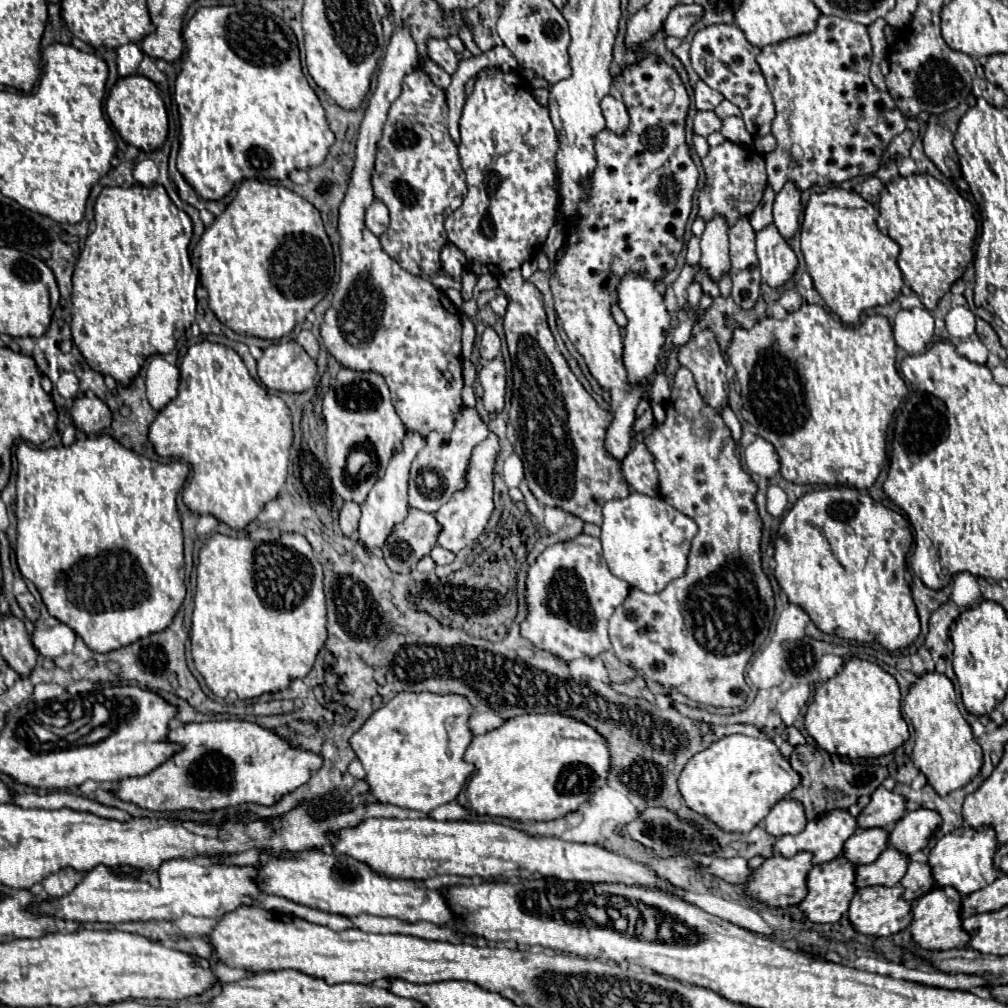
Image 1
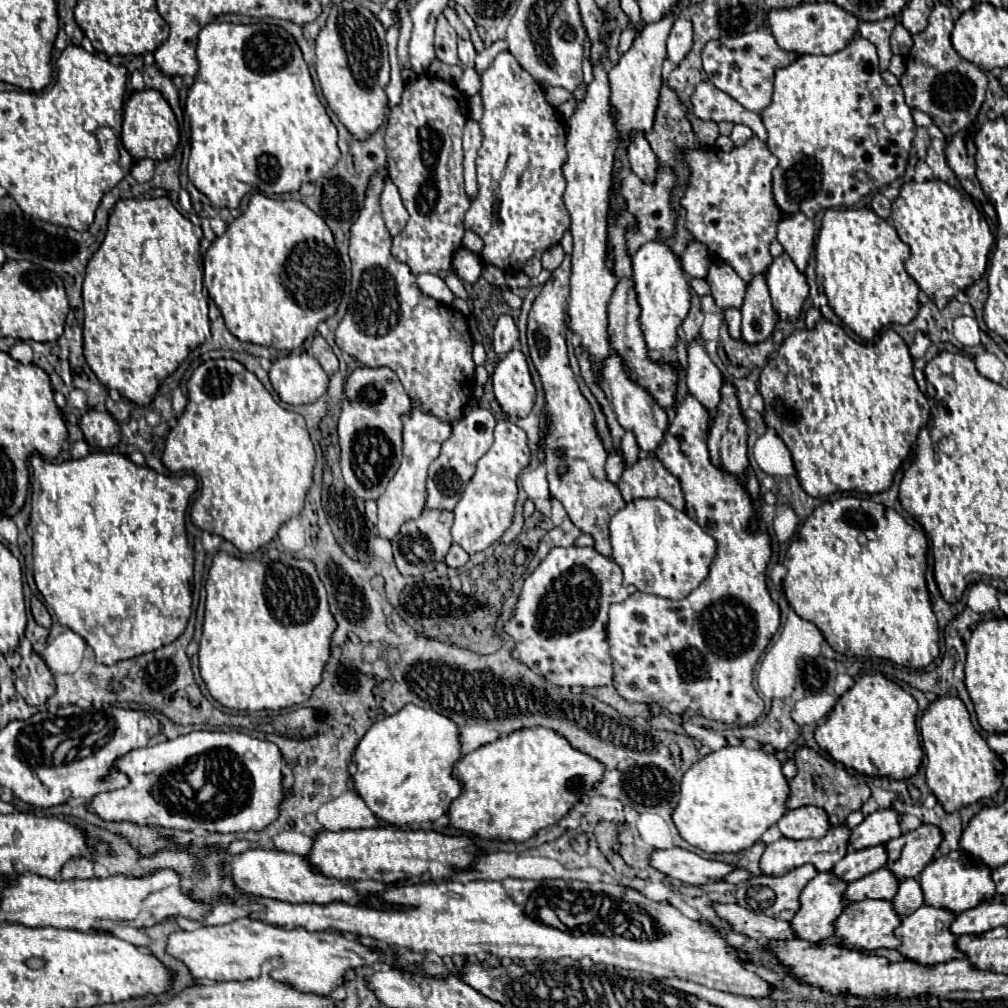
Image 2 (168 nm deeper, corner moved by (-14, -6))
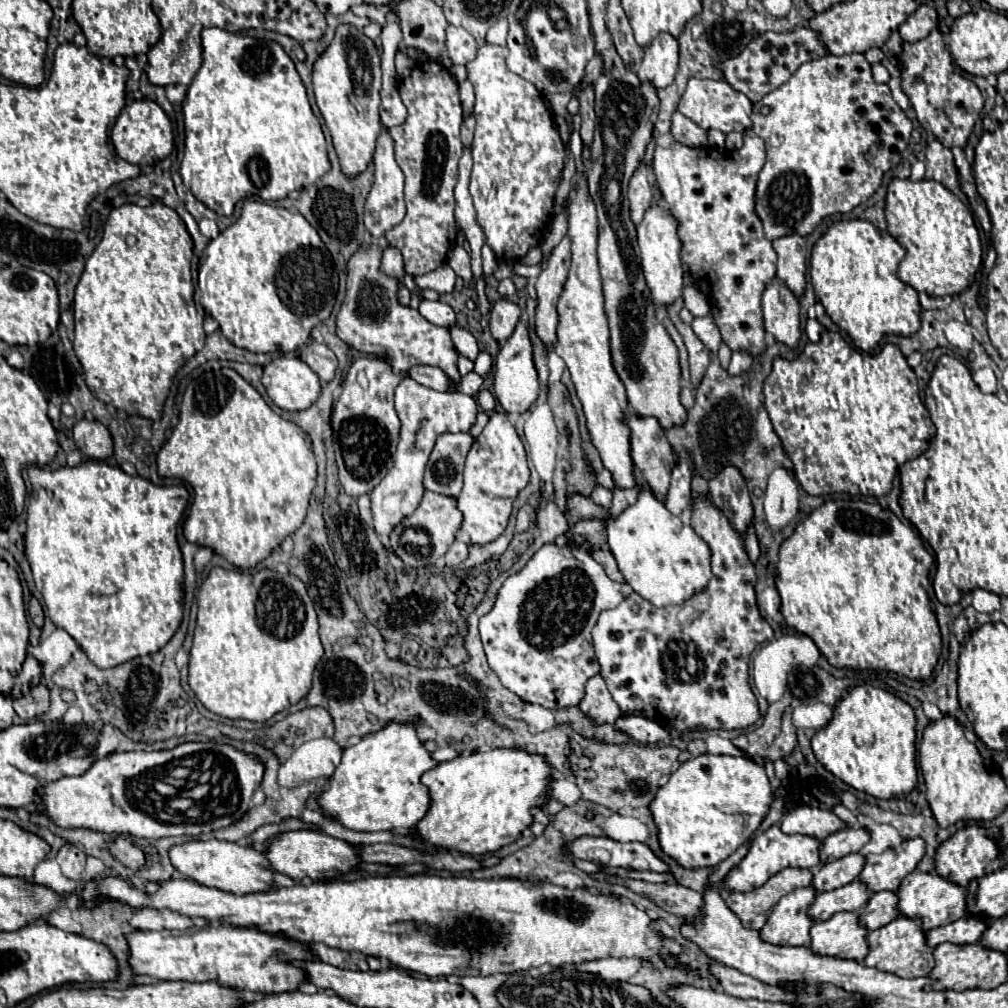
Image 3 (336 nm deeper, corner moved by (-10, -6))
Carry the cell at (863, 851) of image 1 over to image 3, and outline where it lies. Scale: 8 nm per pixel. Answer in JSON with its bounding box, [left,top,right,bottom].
[812,854,866,892]

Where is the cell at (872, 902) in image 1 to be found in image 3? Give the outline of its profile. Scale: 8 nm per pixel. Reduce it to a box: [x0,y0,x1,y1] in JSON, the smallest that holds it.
[810,912,870,960]

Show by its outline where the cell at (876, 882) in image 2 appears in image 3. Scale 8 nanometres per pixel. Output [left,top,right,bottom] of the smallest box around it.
[808,880,870,920]

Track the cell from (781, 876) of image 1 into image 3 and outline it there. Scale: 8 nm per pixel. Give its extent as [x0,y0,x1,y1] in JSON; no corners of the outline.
[726,868,812,930]

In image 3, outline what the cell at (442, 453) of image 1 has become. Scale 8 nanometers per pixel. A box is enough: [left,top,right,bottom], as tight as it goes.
[424,432,474,498]

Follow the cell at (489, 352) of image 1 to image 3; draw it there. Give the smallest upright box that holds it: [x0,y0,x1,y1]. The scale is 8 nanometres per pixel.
[490,300,520,344]

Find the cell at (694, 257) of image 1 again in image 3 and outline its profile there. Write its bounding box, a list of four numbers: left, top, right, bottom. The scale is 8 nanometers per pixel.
[684,284,710,316]

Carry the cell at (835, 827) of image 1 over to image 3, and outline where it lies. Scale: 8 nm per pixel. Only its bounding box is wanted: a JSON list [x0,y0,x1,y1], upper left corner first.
[724,826,822,892]

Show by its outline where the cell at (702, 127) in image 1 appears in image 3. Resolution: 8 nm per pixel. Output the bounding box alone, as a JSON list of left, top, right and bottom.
[672,112,708,148]

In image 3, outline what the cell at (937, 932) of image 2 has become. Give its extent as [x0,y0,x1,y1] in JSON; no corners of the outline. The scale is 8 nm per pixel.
[862,916,934,978]

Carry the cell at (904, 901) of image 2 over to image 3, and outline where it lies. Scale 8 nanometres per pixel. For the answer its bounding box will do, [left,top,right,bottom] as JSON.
[860,890,898,930]

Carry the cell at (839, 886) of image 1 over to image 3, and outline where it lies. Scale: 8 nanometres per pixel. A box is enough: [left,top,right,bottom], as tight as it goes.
[760,886,820,946]

